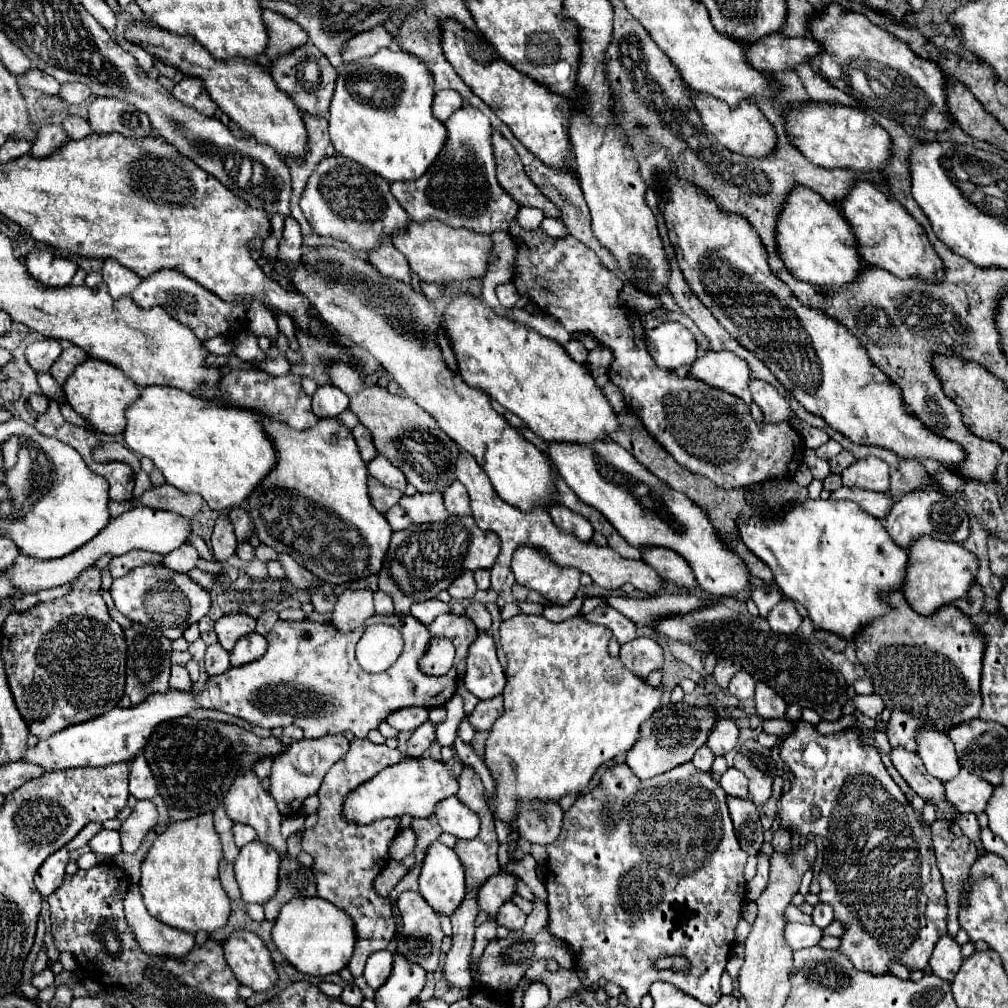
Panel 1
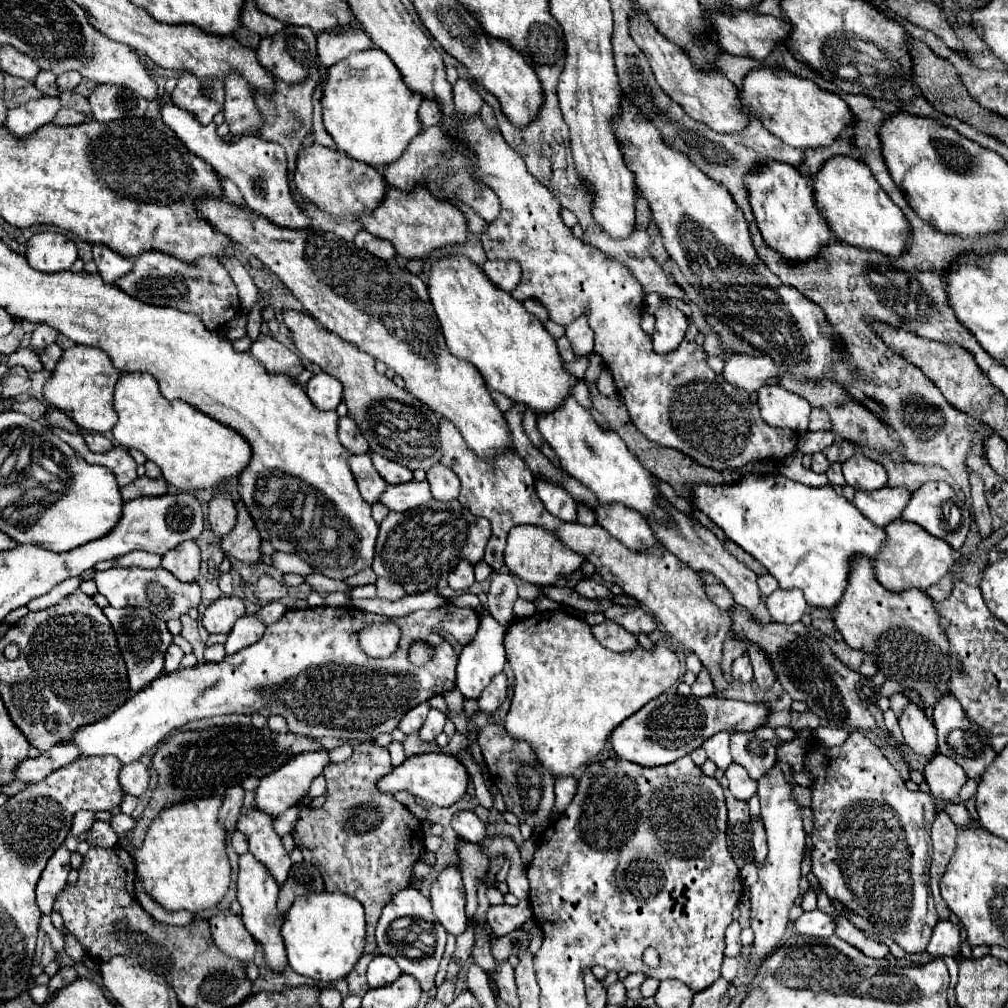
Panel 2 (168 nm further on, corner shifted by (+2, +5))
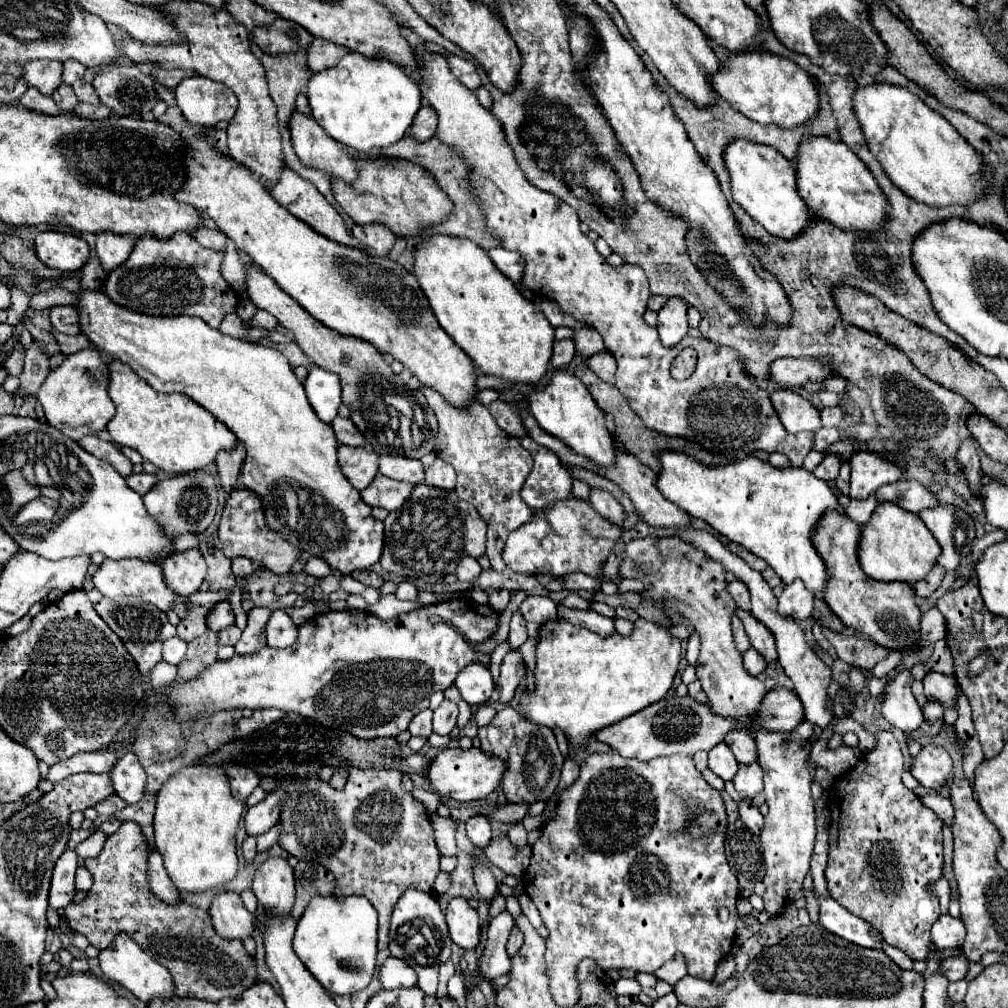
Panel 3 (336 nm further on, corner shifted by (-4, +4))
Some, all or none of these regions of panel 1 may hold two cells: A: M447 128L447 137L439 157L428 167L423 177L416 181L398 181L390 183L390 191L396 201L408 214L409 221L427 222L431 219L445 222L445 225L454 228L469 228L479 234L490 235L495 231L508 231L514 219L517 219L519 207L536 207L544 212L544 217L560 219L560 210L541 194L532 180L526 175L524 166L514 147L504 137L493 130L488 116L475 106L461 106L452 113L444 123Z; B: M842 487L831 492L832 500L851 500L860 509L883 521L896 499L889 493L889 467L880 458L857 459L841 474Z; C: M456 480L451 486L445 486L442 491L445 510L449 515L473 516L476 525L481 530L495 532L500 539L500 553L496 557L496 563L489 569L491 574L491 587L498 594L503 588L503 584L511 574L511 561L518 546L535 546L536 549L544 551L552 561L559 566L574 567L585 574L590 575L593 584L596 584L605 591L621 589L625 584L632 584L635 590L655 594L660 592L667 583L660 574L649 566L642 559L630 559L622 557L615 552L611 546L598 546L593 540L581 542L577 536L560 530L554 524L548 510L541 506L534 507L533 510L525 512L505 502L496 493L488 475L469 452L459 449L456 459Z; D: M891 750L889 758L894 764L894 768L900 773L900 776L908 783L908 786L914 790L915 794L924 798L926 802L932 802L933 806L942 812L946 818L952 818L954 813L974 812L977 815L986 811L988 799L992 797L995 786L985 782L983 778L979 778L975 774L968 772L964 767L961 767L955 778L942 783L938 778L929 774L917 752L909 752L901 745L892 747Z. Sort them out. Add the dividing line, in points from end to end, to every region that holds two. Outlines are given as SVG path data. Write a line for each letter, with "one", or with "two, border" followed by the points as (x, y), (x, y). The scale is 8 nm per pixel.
A: two, border (493, 130), (490, 138), (495, 161), (496, 179), (499, 185), (519, 206)
B: two, border (842, 485), (865, 488), (888, 493)
C: two, border (456, 479), (465, 487), (471, 514)
D: two, border (943, 783), (945, 799), (957, 812)

